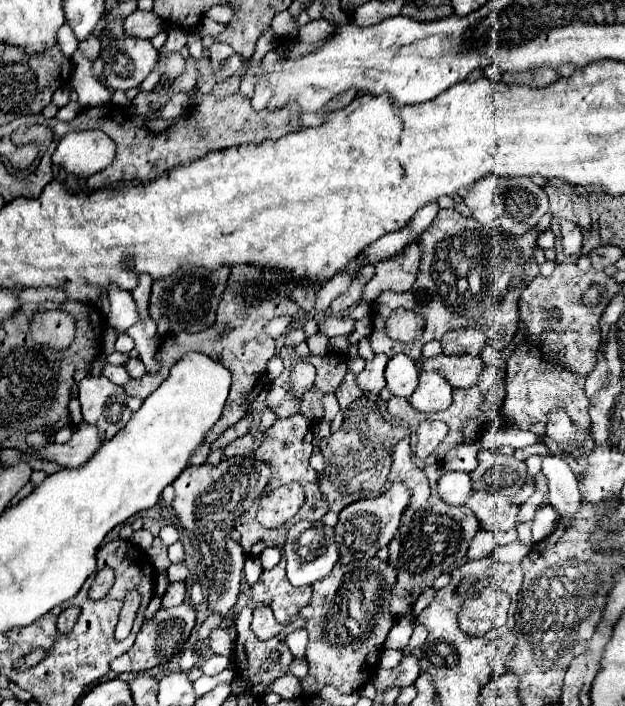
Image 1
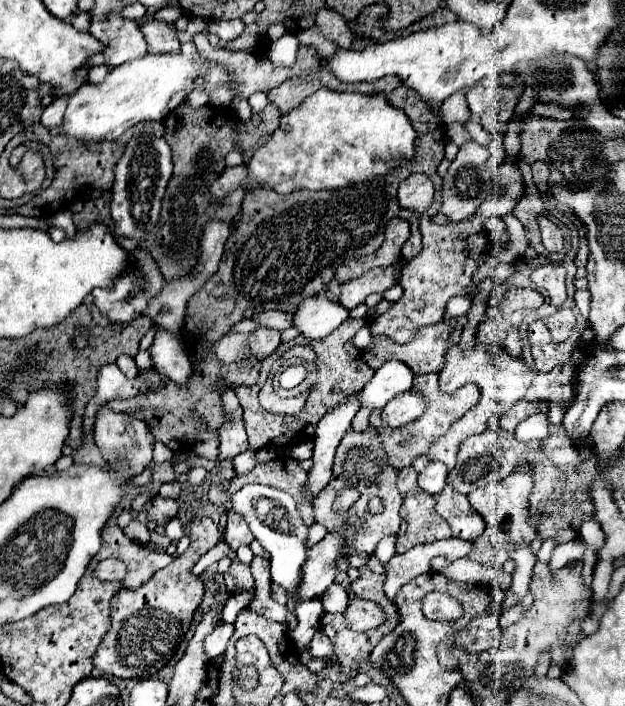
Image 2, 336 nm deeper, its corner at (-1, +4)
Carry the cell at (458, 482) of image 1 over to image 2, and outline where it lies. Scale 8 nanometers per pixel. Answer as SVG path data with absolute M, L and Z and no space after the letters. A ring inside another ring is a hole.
M430 461L420 473L418 473L418 485L422 491L430 495L438 495L446 487L448 469L440 461Z

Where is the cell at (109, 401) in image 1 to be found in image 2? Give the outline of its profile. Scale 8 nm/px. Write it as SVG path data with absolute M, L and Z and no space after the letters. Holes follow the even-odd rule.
M100 407L98 415L96 415L96 423L94 423L94 439L96 439L96 445L100 447L100 453L106 459L106 463L112 465L118 459L128 461L128 475L142 473L148 467L148 463L152 461L154 437L150 435L146 423L140 419L134 419L132 415L114 413L108 407Z

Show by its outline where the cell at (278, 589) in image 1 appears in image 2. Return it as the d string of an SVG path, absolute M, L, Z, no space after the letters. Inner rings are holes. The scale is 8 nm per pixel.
M238 559L232 561L230 569L224 573L224 581L226 581L226 589L234 595L242 589L250 589L254 587L254 577L250 573L250 567L246 563L240 563Z

